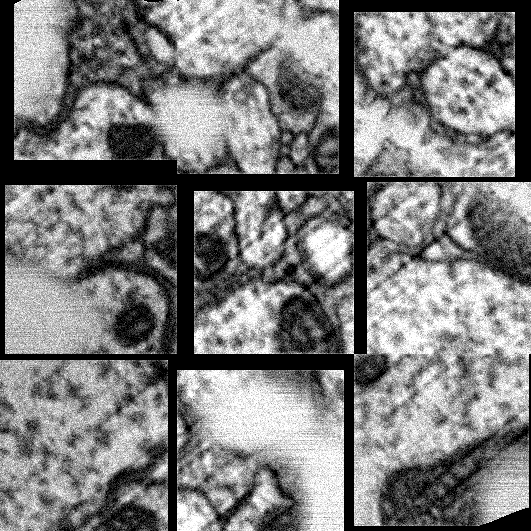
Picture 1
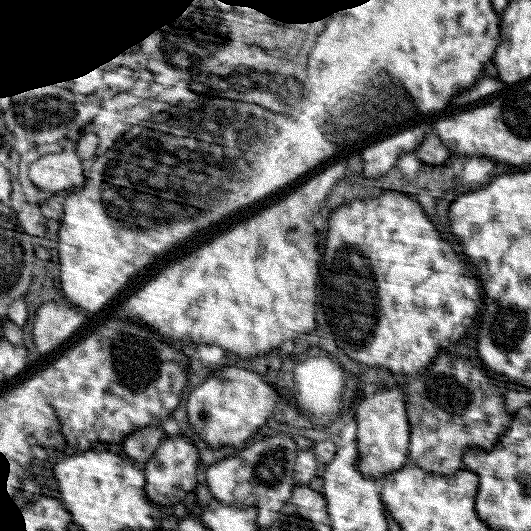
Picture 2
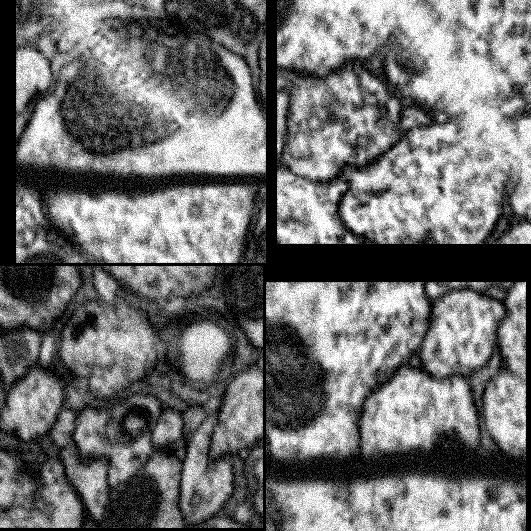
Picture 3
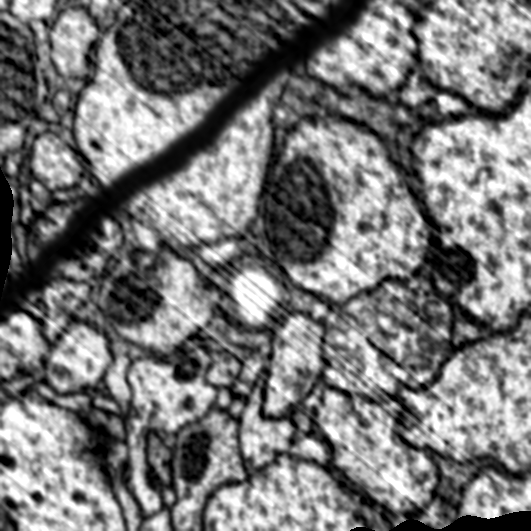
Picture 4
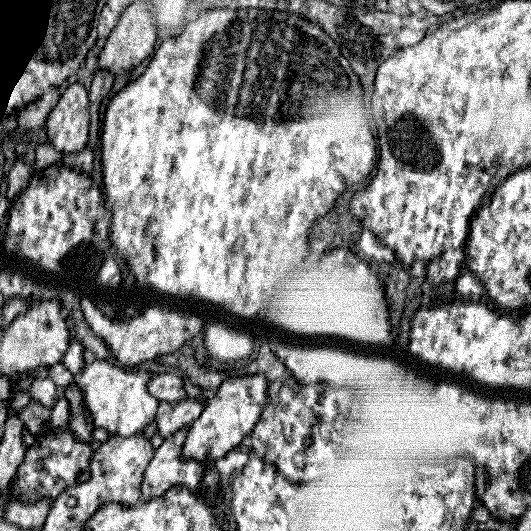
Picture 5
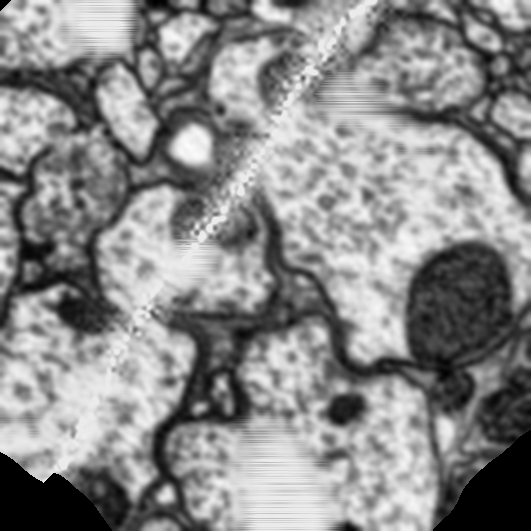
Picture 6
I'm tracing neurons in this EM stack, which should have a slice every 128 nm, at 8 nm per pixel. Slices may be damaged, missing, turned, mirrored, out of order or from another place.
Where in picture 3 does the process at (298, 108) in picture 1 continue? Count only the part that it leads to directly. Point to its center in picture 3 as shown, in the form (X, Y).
(146, 510)

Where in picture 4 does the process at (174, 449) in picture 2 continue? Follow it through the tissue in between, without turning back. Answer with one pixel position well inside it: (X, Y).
(79, 360)

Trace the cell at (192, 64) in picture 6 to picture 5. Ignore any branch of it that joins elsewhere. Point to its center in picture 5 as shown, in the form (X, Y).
(164, 387)

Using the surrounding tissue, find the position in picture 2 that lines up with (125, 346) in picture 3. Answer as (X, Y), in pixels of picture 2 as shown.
(241, 415)

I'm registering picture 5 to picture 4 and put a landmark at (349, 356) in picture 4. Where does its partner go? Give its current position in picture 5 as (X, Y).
(295, 421)

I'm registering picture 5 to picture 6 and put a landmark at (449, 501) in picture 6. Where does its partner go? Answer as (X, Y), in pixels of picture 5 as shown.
(454, 13)

